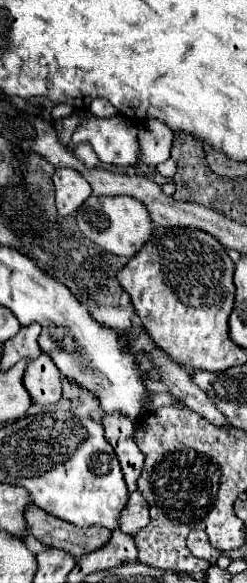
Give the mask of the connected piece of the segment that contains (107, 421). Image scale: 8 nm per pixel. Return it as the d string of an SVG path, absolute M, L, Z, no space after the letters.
M107 414L103 418L103 428L107 442L115 448L115 454L121 462L129 494L133 494L143 468L143 452L135 442L135 424L121 414Z

